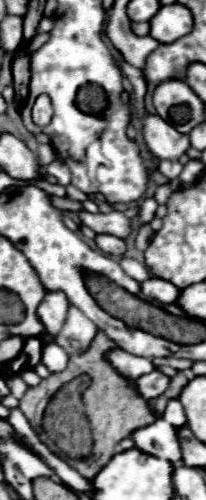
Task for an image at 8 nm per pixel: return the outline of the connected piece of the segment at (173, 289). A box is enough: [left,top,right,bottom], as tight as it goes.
[141,278,181,304]

